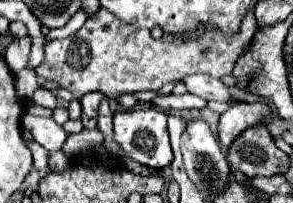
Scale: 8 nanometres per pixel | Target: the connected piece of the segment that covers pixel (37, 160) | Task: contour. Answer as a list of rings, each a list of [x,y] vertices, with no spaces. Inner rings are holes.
[[[35,141],[27,142],[27,147],[29,147],[32,153],[33,167],[35,169],[47,167],[47,151]]]

